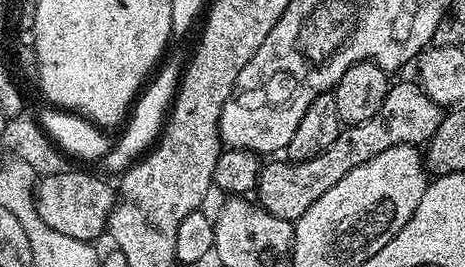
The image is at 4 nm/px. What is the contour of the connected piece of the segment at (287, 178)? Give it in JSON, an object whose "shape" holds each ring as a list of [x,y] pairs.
{"shape":[[[414,80],[403,81],[400,85],[392,84],[381,107],[377,107],[377,115],[373,115],[373,119],[340,128],[337,139],[333,139],[333,143],[329,143],[329,147],[313,159],[280,159],[272,165],[264,164],[259,170],[257,204],[269,215],[293,223],[298,217],[305,215],[305,211],[309,211],[309,207],[313,207],[313,203],[317,203],[317,199],[321,199],[321,195],[325,195],[325,191],[333,187],[333,183],[345,179],[345,175],[353,171],[353,167],[369,163],[373,155],[381,155],[381,151],[389,151],[389,147],[398,145],[426,146],[437,127],[441,127],[444,116],[444,106],[429,99],[429,95],[425,95]]]}

